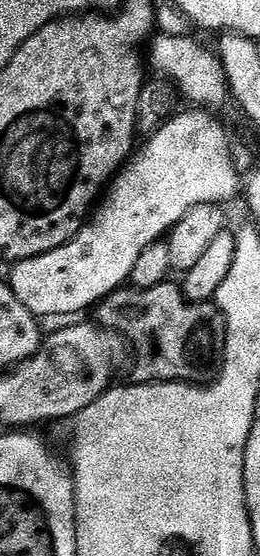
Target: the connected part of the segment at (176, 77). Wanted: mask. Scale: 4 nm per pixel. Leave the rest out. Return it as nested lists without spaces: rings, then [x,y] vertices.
[[[159,34],[151,39],[147,47],[147,65],[151,69],[153,66],[161,79],[170,80],[177,95],[193,107],[216,112],[219,106],[229,105],[228,81],[219,57],[192,38],[183,38],[180,34]]]

